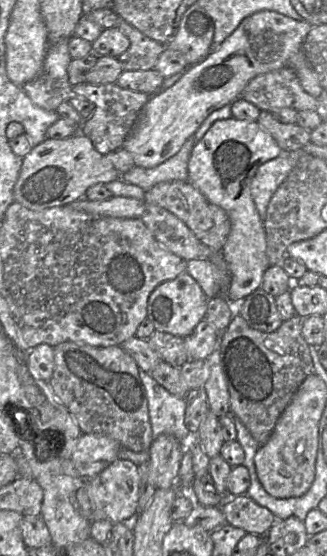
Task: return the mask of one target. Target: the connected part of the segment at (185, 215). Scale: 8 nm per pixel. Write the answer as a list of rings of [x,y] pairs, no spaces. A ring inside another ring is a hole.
[[[189,181],[160,182],[145,191],[144,203],[168,210],[182,220],[204,245],[214,251],[222,251],[231,229],[230,219],[221,207],[209,202]]]

